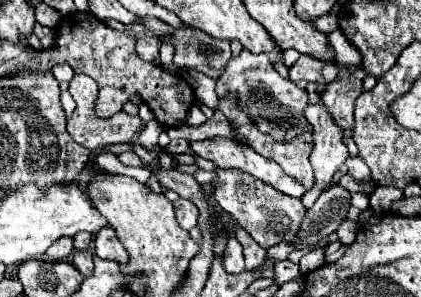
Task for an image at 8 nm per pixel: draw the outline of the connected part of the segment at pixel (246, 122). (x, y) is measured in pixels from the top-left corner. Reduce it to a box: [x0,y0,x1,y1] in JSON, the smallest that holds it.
[218,95,312,189]

